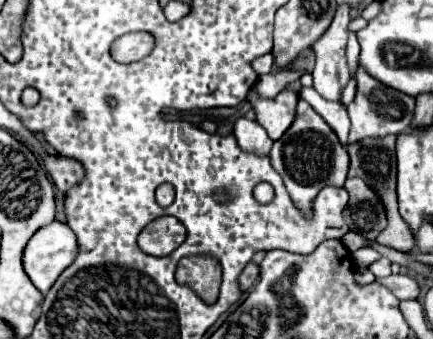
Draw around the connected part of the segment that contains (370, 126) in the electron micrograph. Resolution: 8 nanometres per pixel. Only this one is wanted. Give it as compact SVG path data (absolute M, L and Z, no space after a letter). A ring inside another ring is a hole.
M357 68L355 80L357 80L357 94L355 94L355 100L347 106L347 112L351 118L349 144L363 140L363 138L381 138L387 134L399 134L411 126L413 110L415 110L413 96L407 96L395 88L381 84L365 68Z

